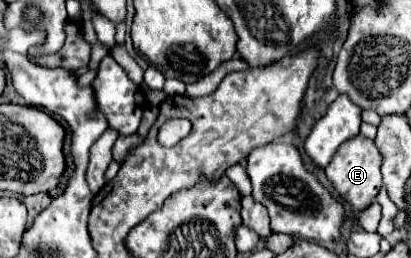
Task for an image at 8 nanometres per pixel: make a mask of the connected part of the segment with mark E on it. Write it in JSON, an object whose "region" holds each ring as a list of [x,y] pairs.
{"region":[[[363,134],[353,136],[353,140],[347,140],[345,144],[341,144],[341,148],[337,148],[333,160],[329,162],[329,166],[325,168],[327,178],[333,182],[335,190],[341,194],[341,198],[345,202],[349,202],[353,206],[355,212],[365,210],[375,196],[381,190],[381,154],[377,152],[375,140],[365,138]]]}

